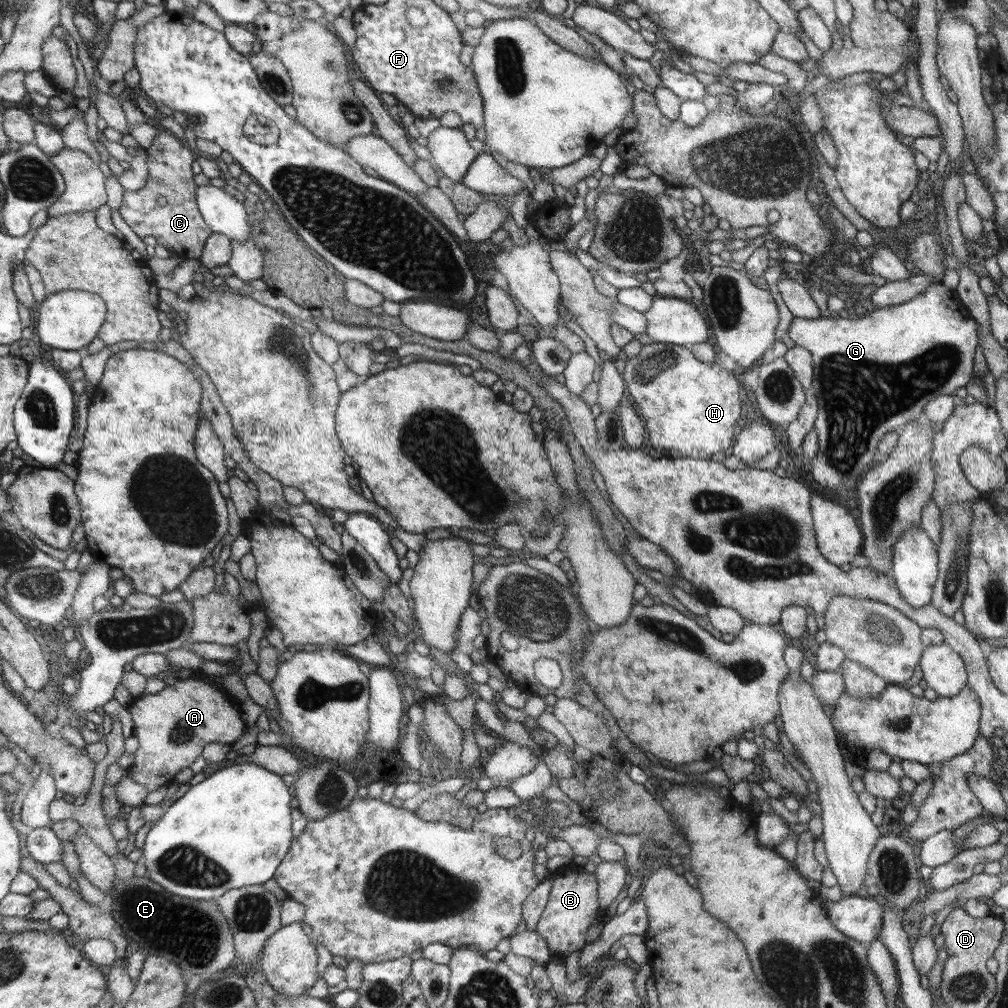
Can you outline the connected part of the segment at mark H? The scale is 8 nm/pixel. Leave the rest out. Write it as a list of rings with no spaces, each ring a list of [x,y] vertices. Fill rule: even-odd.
[[[652,342],[641,345],[637,355],[629,358],[620,372],[624,380],[626,395],[631,402],[635,402],[641,418],[646,420],[644,429],[647,430],[649,447],[665,448],[673,456],[685,456],[692,459],[707,459],[714,455],[720,458],[721,453],[733,444],[735,424],[739,424],[739,394],[737,382],[729,376],[729,372],[717,364],[709,365],[697,360],[689,348]]]

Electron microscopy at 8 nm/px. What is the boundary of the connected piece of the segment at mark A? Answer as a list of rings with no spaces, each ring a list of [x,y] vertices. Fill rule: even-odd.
[[[188,674],[178,676],[178,680],[173,685],[165,686],[157,694],[134,699],[128,709],[134,722],[133,734],[139,740],[139,747],[134,753],[135,759],[130,767],[131,778],[145,786],[149,792],[167,786],[181,770],[193,766],[197,758],[203,754],[205,746],[209,746],[211,742],[234,743],[245,730],[241,714],[229,702],[226,692],[221,692]]]

